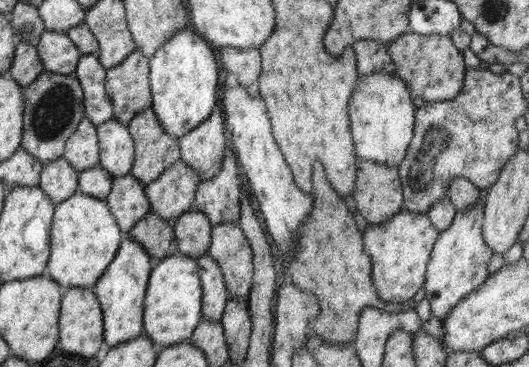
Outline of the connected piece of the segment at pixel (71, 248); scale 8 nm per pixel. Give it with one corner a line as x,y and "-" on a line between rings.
81,192
73,194
55,207
50,229
50,257
44,276
52,278
65,290
82,287
92,289
106,267
114,260
124,233
118,228
106,200

